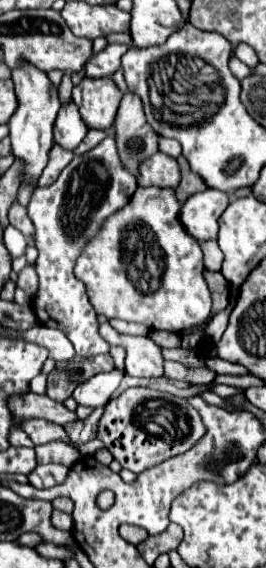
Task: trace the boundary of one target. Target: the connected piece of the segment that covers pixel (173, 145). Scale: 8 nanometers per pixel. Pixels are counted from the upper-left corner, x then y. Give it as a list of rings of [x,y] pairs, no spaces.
[[[161,139],[159,141],[159,151],[165,153],[165,155],[171,155],[171,157],[179,157],[181,155],[181,145],[179,145],[179,141],[173,141],[173,139]]]

